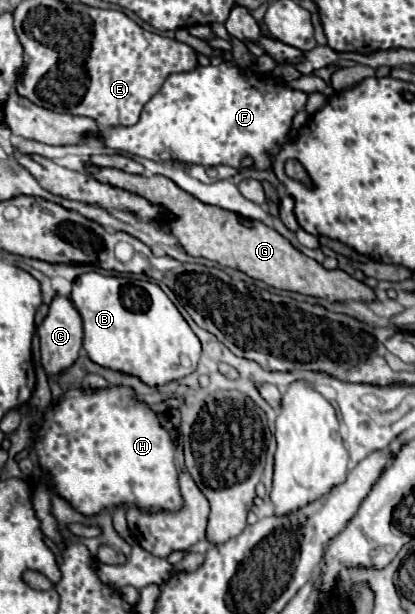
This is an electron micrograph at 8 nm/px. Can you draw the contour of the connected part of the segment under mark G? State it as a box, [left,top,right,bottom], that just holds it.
[88,165,376,303]

